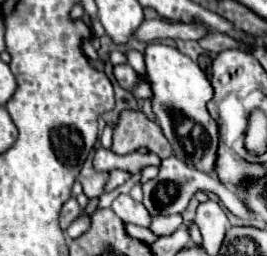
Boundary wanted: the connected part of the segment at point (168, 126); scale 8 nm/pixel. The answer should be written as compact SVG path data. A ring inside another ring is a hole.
M160 43L148 45L144 59L146 59L148 75L140 77L140 79L152 83L154 115L156 115L158 125L162 127L162 133L170 141L174 155L178 159L182 159L184 163L192 161L192 165L204 173L212 173L214 165L216 165L216 151L218 151L218 125L206 109L206 103L214 97L214 89L212 89L206 73L198 67L198 63L194 63L190 57L180 53L176 47L168 47L168 45L160 45ZM182 119L190 119L190 121L202 125L206 137L202 137L202 141L194 145L194 141L192 141L194 137L178 135L178 123Z

